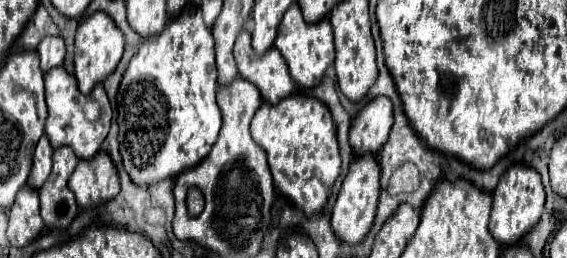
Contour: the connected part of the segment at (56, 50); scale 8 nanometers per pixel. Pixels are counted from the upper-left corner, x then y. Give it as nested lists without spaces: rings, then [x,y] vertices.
[[[46,36],[38,44],[38,56],[42,62],[42,70],[48,72],[64,62],[64,40],[60,36]]]

